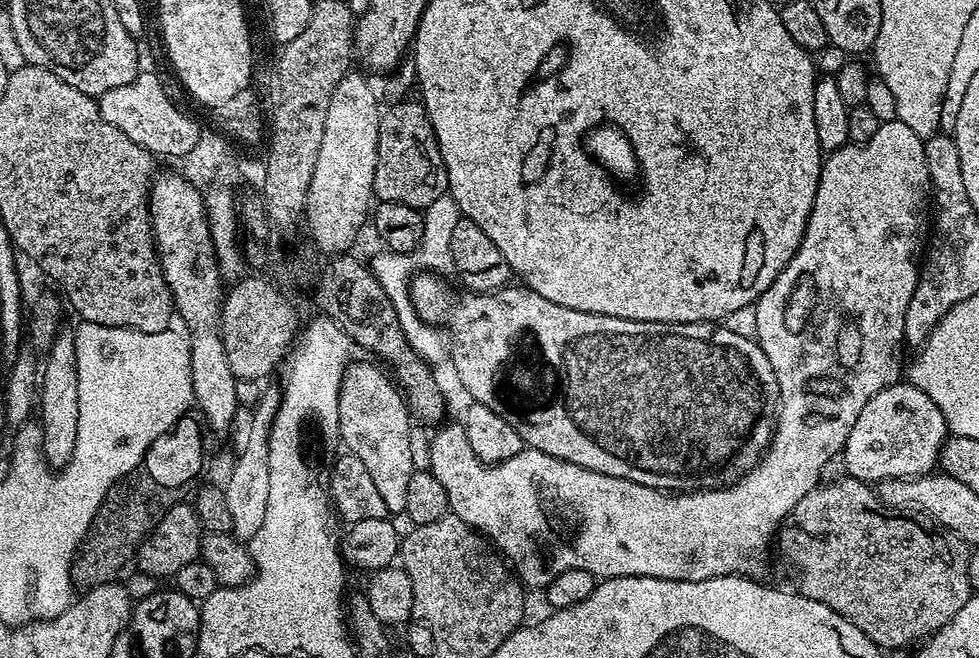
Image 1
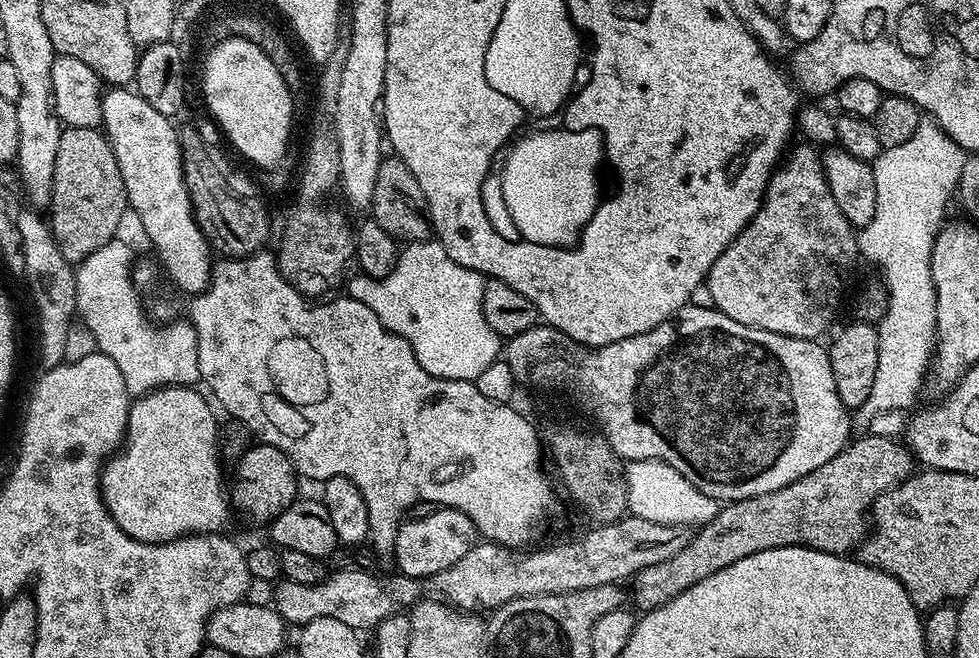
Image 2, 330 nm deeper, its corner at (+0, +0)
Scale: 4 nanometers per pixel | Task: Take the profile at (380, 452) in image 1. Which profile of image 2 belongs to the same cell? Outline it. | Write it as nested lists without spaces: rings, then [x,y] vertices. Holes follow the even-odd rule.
[[[433,510],[428,516],[408,518],[401,523],[394,537],[394,561],[404,576],[433,576],[458,562],[472,548],[478,533],[472,519],[461,512]]]

